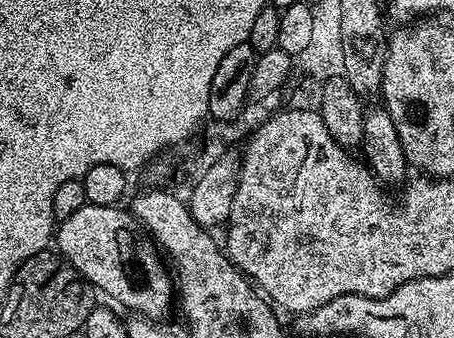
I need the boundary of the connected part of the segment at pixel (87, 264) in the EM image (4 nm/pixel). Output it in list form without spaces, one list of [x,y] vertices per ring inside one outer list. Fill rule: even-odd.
[[[85,205],[79,208],[79,212],[71,216],[60,219],[55,230],[55,250],[65,261],[69,262],[78,270],[87,281],[91,283],[94,291],[106,294],[109,298],[114,298],[118,302],[118,307],[126,306],[133,310],[134,315],[150,320],[165,320],[169,314],[169,309],[175,306],[175,278],[170,267],[163,261],[159,253],[159,247],[152,238],[129,231],[131,214],[128,209],[121,210],[120,205],[116,206],[91,206]]]

